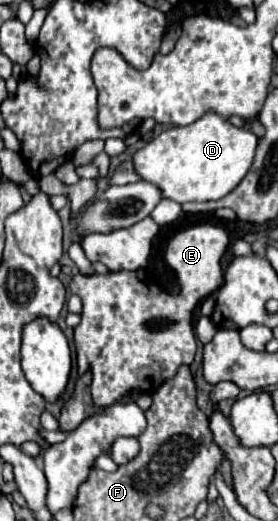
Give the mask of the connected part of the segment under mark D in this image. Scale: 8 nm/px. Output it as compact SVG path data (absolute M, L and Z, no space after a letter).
M208 112L188 126L176 126L152 138L132 154L132 164L140 180L154 184L162 198L178 204L208 202L224 198L236 184L240 184L252 166L256 144L258 138L252 130L236 128L228 124L226 118Z

